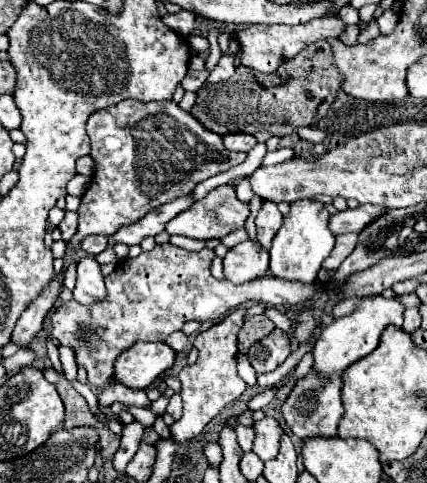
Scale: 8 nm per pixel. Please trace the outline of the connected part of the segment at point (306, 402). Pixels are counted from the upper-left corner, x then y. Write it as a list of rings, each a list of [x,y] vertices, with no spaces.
[[[307,374],[295,384],[289,398],[283,404],[283,416],[291,432],[301,440],[307,438],[337,438],[337,424],[343,418],[341,382],[317,382],[313,374]]]

